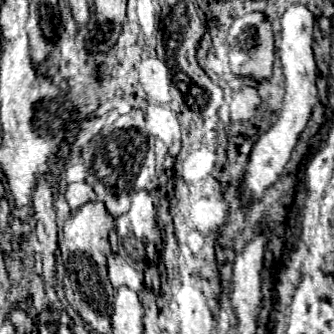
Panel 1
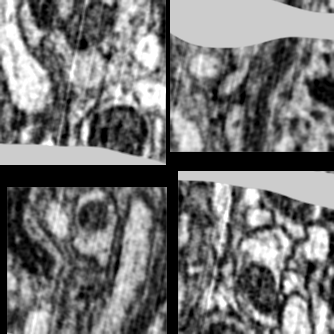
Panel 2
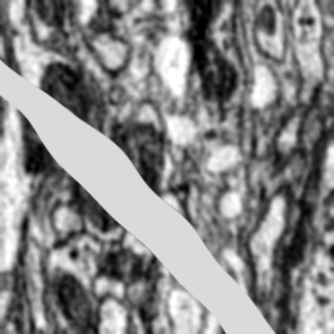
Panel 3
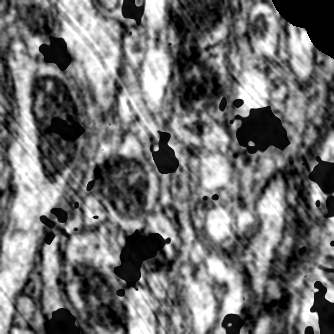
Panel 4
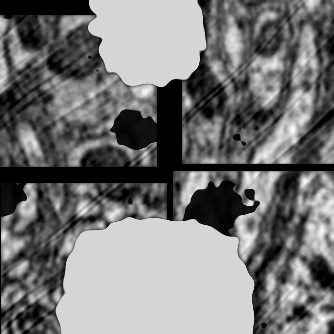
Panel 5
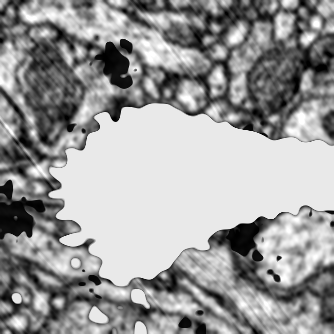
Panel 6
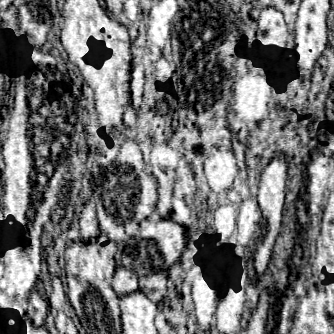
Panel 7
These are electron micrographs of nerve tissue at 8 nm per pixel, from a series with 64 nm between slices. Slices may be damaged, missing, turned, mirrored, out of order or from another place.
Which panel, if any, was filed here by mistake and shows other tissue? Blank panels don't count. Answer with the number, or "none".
6

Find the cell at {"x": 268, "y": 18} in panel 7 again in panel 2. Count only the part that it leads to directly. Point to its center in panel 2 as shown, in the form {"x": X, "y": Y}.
{"x": 96, "y": 218}

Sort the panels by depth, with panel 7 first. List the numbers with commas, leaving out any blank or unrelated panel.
7, 4, 3, 1, 2, 5

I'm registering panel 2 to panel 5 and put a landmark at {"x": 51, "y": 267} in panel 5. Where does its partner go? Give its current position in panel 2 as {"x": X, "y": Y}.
{"x": 231, "y": 268}

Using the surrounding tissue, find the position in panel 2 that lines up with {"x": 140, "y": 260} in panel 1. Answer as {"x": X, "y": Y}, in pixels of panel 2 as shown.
{"x": 318, "y": 275}

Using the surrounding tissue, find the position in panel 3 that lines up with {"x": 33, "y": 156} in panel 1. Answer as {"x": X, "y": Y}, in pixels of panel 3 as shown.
{"x": 25, "y": 158}

